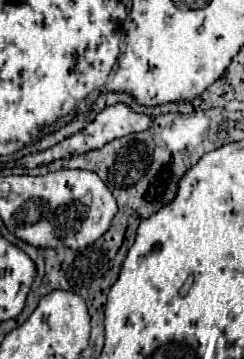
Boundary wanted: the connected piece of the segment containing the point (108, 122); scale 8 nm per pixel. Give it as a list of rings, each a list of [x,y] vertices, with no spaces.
[[[115,104],[105,110],[101,110],[93,122],[83,126],[77,134],[65,138],[67,154],[83,154],[91,148],[101,148],[109,140],[115,140],[119,136],[127,136],[133,132],[147,130],[153,122],[153,116],[133,112],[127,104]]]

